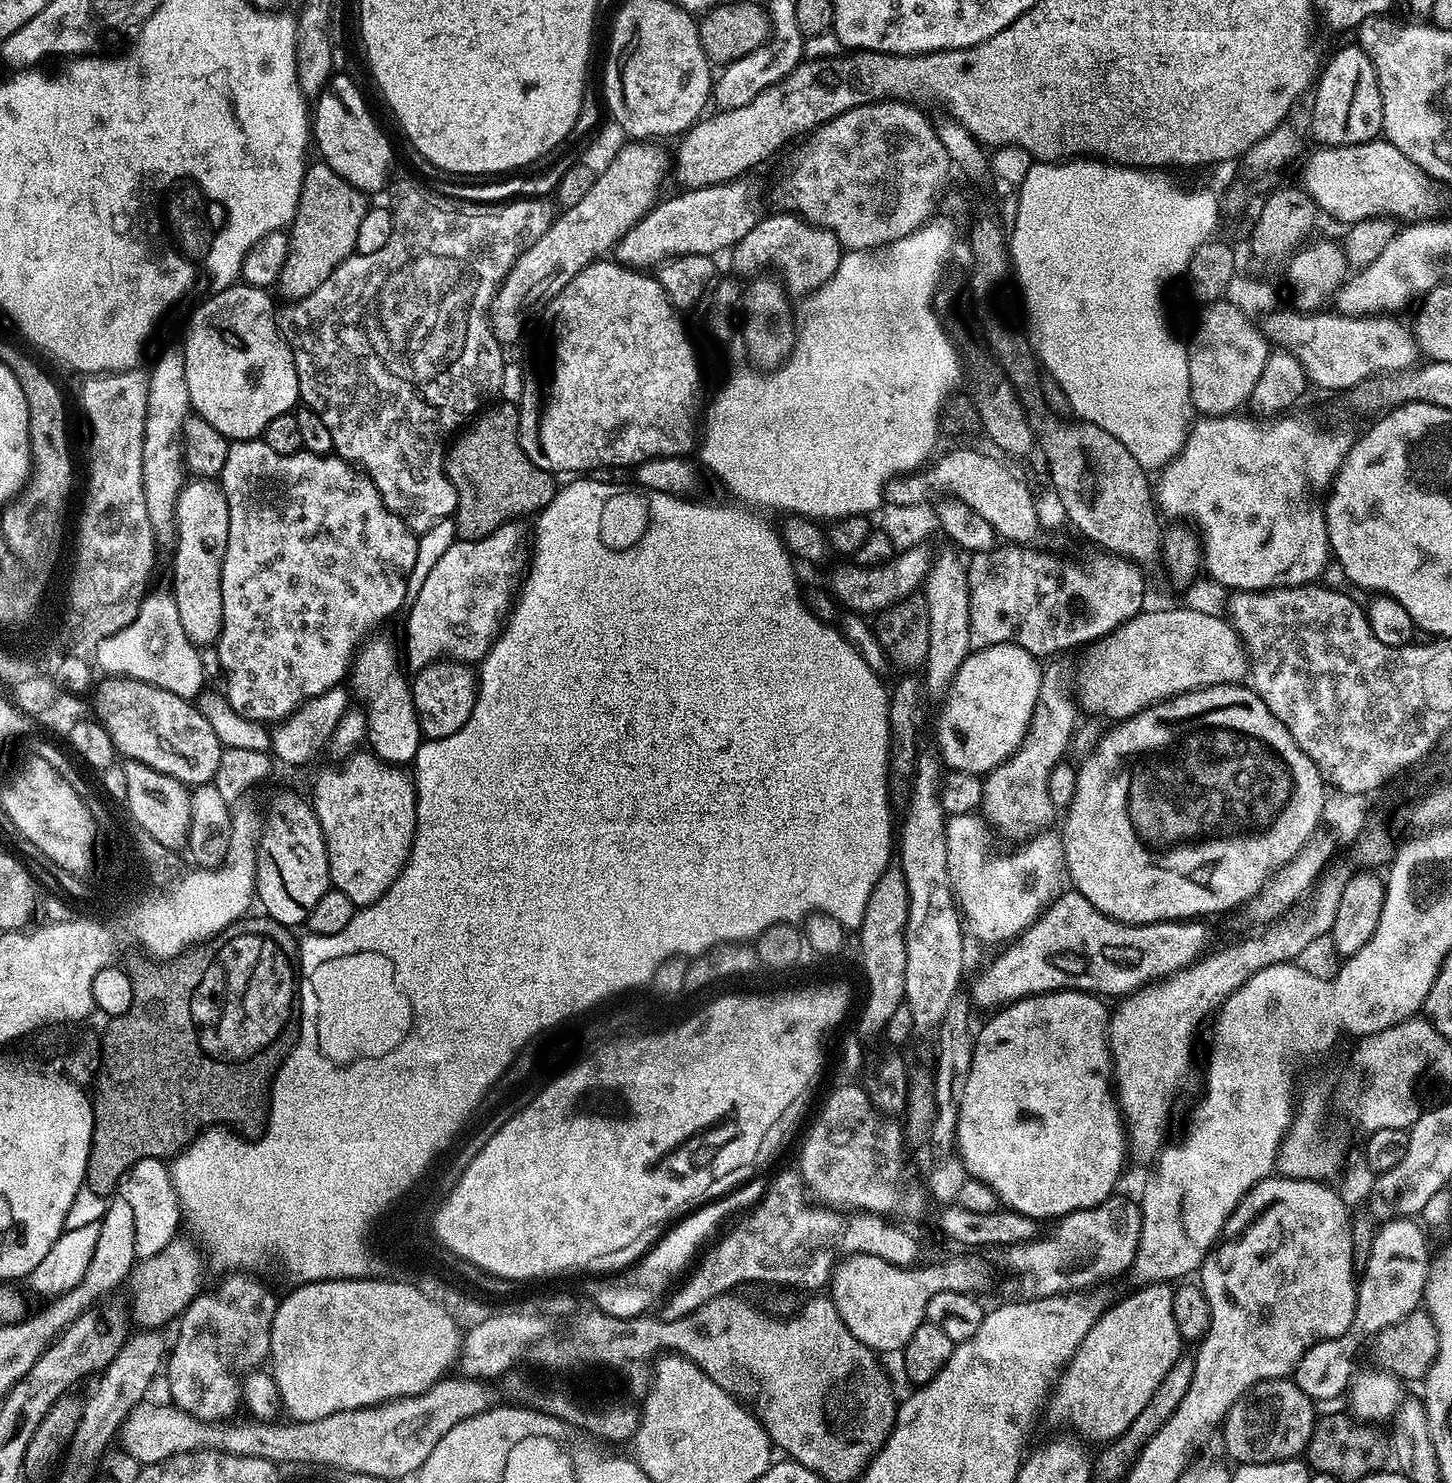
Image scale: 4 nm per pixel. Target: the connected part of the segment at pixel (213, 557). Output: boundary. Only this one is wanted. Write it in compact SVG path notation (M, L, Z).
M192 478L180 489L176 499L176 557L172 560L170 591L182 618L182 628L197 646L215 645L222 622L222 562L230 530L226 494L212 478Z

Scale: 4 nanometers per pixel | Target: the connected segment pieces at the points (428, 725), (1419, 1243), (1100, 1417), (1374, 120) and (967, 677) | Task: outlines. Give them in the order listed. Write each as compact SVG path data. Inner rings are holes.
M459 662L427 664L411 677L412 701L424 740L446 738L462 730L466 718L470 718L474 710L477 683L473 669Z
M1388 1218L1377 1227L1369 1261L1358 1276L1354 1322L1346 1330L1352 1340L1374 1338L1386 1326L1402 1322L1406 1314L1421 1307L1430 1267L1428 1240L1423 1231L1412 1218Z
M1168 1282L1145 1283L1140 1287L1144 1288L1130 1293L1125 1300L1118 1301L1113 1308L1097 1315L1058 1381L1061 1406L1068 1411L1069 1418L1080 1431L1089 1432L1092 1436L1121 1436L1130 1422L1142 1414L1142 1406L1150 1402L1154 1390L1158 1390L1158 1382L1166 1378L1166 1370L1170 1370L1170 1366L1174 1366L1174 1362L1182 1355L1182 1337L1174 1322L1173 1285Z
M1352 44L1333 54L1332 61L1323 65L1314 85L1316 109L1312 112L1312 128L1316 131L1315 143L1320 146L1370 142L1384 131L1382 94L1376 71L1364 49Z
M995 644L969 652L966 662L958 666L954 682L948 687L948 695L942 702L944 710L940 714L939 755L951 771L987 774L993 772L1006 757L1016 753L1032 722L1034 706L1038 702L1041 671L1041 661L1017 644Z

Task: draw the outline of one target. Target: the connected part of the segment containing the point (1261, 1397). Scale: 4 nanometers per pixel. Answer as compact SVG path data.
M1289 1377L1263 1380L1236 1400L1224 1417L1220 1439L1237 1465L1269 1464L1299 1457L1308 1447L1316 1421L1315 1403Z

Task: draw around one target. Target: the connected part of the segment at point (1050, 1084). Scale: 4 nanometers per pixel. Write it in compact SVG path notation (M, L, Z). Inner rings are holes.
M1065 990L1062 992L1043 992L1040 996L1027 996L1025 1000L1014 1000L999 1009L984 1024L984 1029L975 1033L973 1062L970 1076L966 1081L961 1110L958 1111L956 1143L964 1168L969 1177L986 1182L996 1191L999 1203L1013 1212L1021 1212L1038 1222L1055 1221L1057 1218L1098 1206L1106 1202L1117 1191L1120 1171L1124 1168L1124 1144L1126 1148L1126 1120L1114 1091L1114 1063L1112 1045L1108 1033L1110 1021L1109 1005L1099 995L1090 992Z

